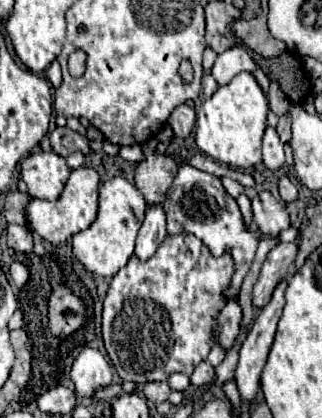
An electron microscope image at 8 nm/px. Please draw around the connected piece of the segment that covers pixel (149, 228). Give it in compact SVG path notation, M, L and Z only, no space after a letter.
M152 205L146 211L146 219L138 231L138 239L136 239L136 249L134 255L140 261L150 259L156 249L160 247L160 243L166 239L166 215L164 209L160 205Z

